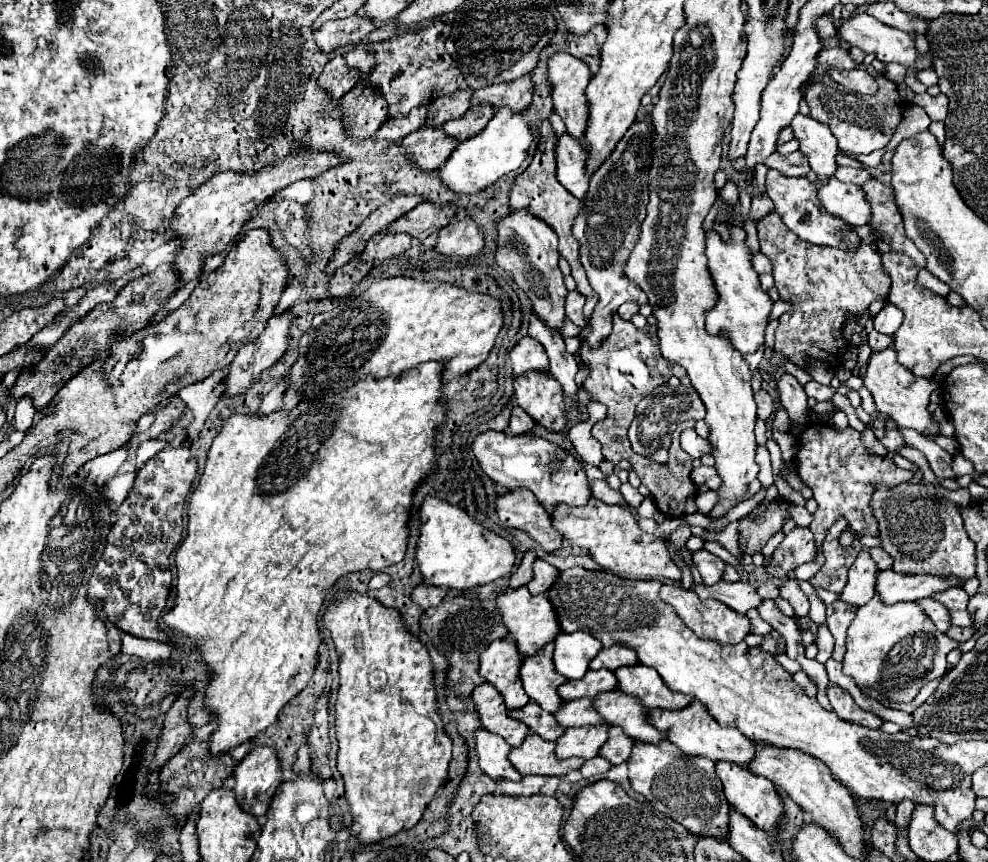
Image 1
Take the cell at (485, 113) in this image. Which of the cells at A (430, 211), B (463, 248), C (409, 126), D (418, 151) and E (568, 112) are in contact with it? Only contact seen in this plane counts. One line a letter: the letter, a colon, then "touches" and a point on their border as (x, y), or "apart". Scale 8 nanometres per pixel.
A: apart
B: apart
C: apart
D: touches (450, 135)
E: apart

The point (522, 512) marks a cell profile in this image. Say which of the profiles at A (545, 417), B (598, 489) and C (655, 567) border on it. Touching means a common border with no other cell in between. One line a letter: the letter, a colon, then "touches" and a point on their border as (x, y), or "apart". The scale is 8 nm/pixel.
A: apart
B: apart
C: touches (556, 527)

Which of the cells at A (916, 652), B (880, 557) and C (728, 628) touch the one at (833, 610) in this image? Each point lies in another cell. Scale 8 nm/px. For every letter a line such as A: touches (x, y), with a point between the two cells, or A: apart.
A: touches (846, 633)
B: apart
C: apart

